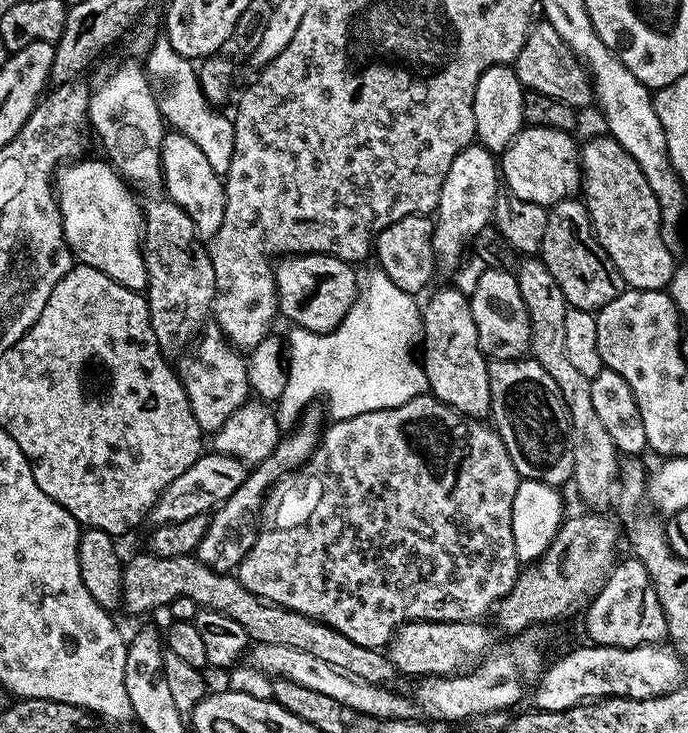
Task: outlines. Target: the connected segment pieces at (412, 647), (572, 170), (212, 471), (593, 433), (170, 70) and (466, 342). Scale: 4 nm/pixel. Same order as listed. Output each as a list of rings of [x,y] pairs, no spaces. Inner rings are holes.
[[[415,620],[396,629],[392,643],[387,645],[386,655],[401,677],[459,676],[477,667],[493,647],[493,629],[486,625],[484,622]]]
[[[531,126],[521,128],[512,139],[512,145],[504,149],[498,160],[507,191],[526,202],[545,206],[573,199],[582,188],[582,169],[580,148],[572,139],[569,133],[562,130]]]
[[[209,451],[207,454],[201,454],[194,462],[194,466],[190,466],[190,470],[186,470],[186,474],[178,474],[178,478],[174,478],[174,482],[170,482],[170,486],[158,497],[156,505],[150,509],[150,520],[153,525],[173,524],[174,522],[186,522],[186,518],[194,518],[195,516],[208,516],[213,510],[220,507],[230,498],[230,494],[234,494],[234,490],[238,490],[244,484],[244,479],[248,477],[249,469],[238,458],[227,456],[218,451]]]
[[[524,258],[521,259],[520,269],[515,269],[514,275],[516,281],[518,282],[518,290],[522,292],[522,298],[526,302],[526,310],[530,314],[530,330],[532,331],[532,346],[530,349],[531,359],[538,362],[538,366],[542,366],[542,370],[546,370],[546,374],[550,374],[550,378],[554,378],[554,382],[558,382],[558,390],[562,390],[562,398],[568,404],[568,413],[572,419],[572,441],[574,442],[574,470],[572,471],[572,480],[577,486],[578,494],[581,496],[584,503],[589,509],[592,510],[604,510],[607,504],[611,505],[613,503],[614,497],[618,492],[618,485],[620,483],[620,465],[622,463],[621,453],[617,452],[614,446],[614,438],[610,438],[610,434],[606,434],[606,429],[602,427],[602,422],[598,419],[598,413],[594,411],[594,402],[590,398],[590,386],[592,381],[586,378],[586,374],[580,373],[576,367],[570,362],[570,357],[566,355],[566,333],[565,333],[565,323],[566,314],[570,307],[568,300],[562,294],[562,286],[558,286],[558,282],[554,282],[554,274],[550,274],[550,270],[544,265],[544,261],[539,258]]]
[[[157,38],[152,41],[152,49],[146,53],[146,72],[149,77],[157,76],[160,80],[168,80],[168,85],[158,92],[160,112],[165,121],[175,131],[181,132],[186,138],[190,138],[190,142],[194,142],[194,146],[198,146],[198,150],[202,150],[202,154],[206,154],[206,158],[210,162],[210,166],[214,166],[214,170],[223,173],[234,158],[234,123],[224,116],[219,116],[217,109],[208,103],[208,100],[200,93],[199,87],[184,84],[184,80],[195,81],[198,76],[197,69],[194,67],[193,61],[187,60],[182,54],[178,54],[174,50],[174,46],[170,46],[167,38]]]
[[[455,286],[434,293],[424,308],[424,316],[422,308],[422,348],[423,344],[422,363],[431,395],[462,416],[487,417],[492,411],[488,360],[478,346],[471,299]]]

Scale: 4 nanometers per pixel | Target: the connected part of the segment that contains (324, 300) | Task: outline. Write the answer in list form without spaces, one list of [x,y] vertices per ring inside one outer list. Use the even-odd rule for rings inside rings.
[[[309,252],[307,254],[292,254],[287,258],[275,261],[276,298],[278,312],[297,328],[305,328],[311,332],[332,332],[346,318],[348,312],[358,299],[358,275],[347,259],[339,256],[325,256],[323,252]]]

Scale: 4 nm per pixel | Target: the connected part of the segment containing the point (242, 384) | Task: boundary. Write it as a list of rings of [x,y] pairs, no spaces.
[[[215,326],[205,327],[201,331],[198,339],[191,345],[190,352],[193,352],[193,356],[184,354],[178,360],[180,383],[184,385],[190,410],[201,433],[215,434],[228,421],[228,417],[249,403],[248,366],[245,357],[226,339],[222,330]]]

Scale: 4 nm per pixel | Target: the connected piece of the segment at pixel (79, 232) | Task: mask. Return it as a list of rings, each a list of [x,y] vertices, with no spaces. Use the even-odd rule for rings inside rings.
[[[80,158],[75,162],[68,162],[57,171],[54,177],[54,195],[60,206],[60,217],[64,223],[64,237],[68,249],[79,263],[94,266],[94,270],[102,270],[114,282],[126,286],[130,290],[143,293],[148,286],[148,275],[144,265],[144,208],[136,201],[131,187],[108,162],[107,159],[88,160]]]

